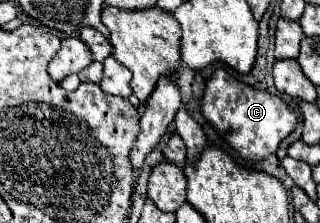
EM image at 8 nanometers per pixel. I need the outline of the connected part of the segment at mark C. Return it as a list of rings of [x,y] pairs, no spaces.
[[[218,67],[206,83],[202,113],[216,127],[216,131],[222,133],[226,141],[248,161],[260,161],[274,153],[280,141],[298,125],[298,115],[286,101],[238,81],[228,73],[226,67]]]

